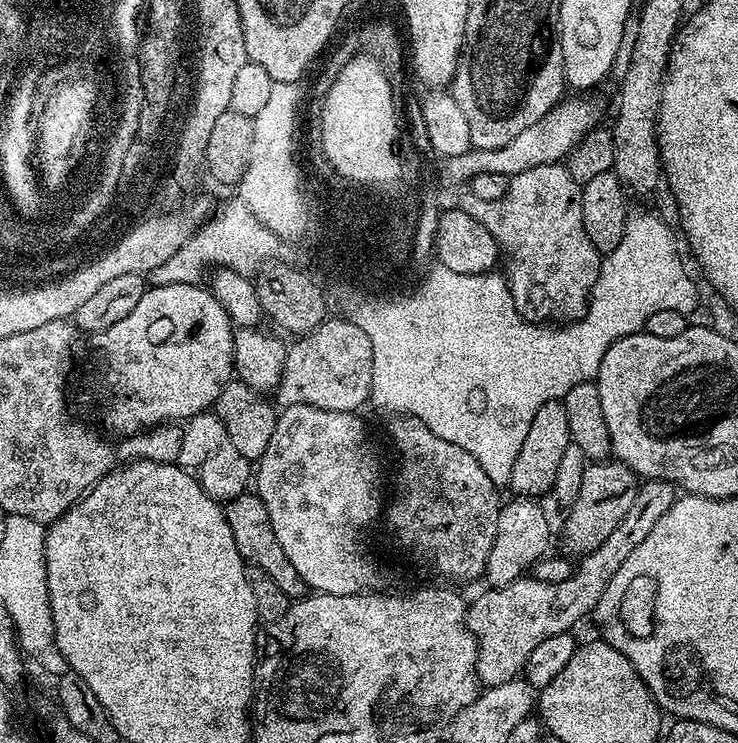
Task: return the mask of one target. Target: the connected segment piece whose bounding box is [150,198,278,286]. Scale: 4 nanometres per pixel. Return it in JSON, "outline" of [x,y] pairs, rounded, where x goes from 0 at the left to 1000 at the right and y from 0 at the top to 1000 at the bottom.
{"outline":[[[314,266],[314,271],[287,297],[285,296],[267,306],[232,347],[225,347],[220,358],[203,367],[207,384],[264,384],[264,377],[276,366],[276,355],[287,355],[289,362],[314,361],[322,369],[340,373],[354,357],[370,349],[367,345],[374,339],[377,319],[359,301],[352,301],[350,293],[344,293],[344,288],[325,268]]]}

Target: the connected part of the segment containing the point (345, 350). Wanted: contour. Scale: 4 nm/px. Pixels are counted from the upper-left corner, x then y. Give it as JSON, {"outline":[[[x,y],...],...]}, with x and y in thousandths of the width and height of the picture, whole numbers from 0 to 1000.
{"outline":[[[440,429],[425,445],[389,464],[379,518],[371,524],[371,533],[381,538],[381,545],[419,544],[436,552],[482,555],[493,542],[500,542],[507,503],[507,471],[501,455],[496,444],[477,431],[450,429]]]}

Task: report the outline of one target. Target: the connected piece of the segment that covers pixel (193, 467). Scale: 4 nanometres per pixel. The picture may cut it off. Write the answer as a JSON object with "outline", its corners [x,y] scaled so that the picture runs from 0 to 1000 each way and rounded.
{"outline":[[[286,553],[260,561],[247,576],[247,606],[241,620],[245,630],[264,639],[266,647],[279,659],[286,673],[308,676],[337,661],[344,630],[337,619],[322,611],[306,573]]]}

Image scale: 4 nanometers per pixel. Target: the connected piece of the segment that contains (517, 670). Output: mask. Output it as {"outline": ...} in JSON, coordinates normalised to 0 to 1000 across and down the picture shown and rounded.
{"outline":[[[873,646],[866,653],[859,665],[859,677],[854,686],[848,686],[843,703],[822,720],[821,727],[816,729],[804,743],[795,744],[785,756],[786,762],[776,769],[775,775],[764,783],[729,782],[722,778],[706,778],[698,781],[695,786],[688,786],[684,791],[663,790],[661,797],[656,797],[645,809],[634,813],[634,845],[645,855],[645,913],[656,926],[668,926],[680,923],[680,918],[691,918],[701,914],[709,906],[713,894],[713,886],[718,883],[724,869],[740,859],[751,859],[751,853],[763,851],[775,851],[779,840],[790,829],[801,830],[810,816],[810,805],[816,805],[816,794],[837,773],[843,756],[859,746],[859,735],[867,734],[875,719],[886,713],[886,707],[902,686],[919,672],[919,658],[916,653],[909,651],[907,646]]]}

